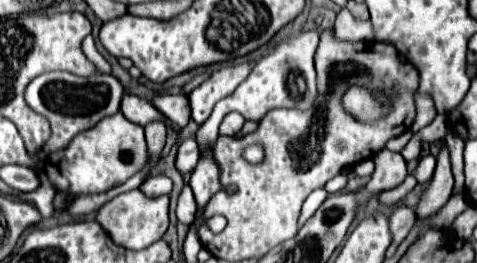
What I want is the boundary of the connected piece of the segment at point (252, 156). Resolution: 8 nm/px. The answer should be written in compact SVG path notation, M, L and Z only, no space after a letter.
M250 145L244 149L244 159L248 163L260 163L264 161L264 153L262 153L262 147L260 145Z

